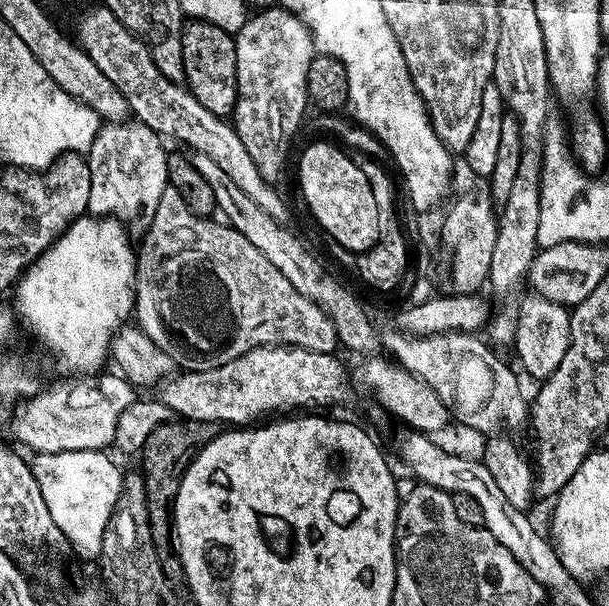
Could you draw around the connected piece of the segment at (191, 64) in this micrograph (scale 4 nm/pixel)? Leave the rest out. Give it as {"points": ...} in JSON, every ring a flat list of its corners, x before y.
{"points":[[189,20,181,31,184,85,207,111,228,119,237,102,237,57,232,33,204,20]]}

